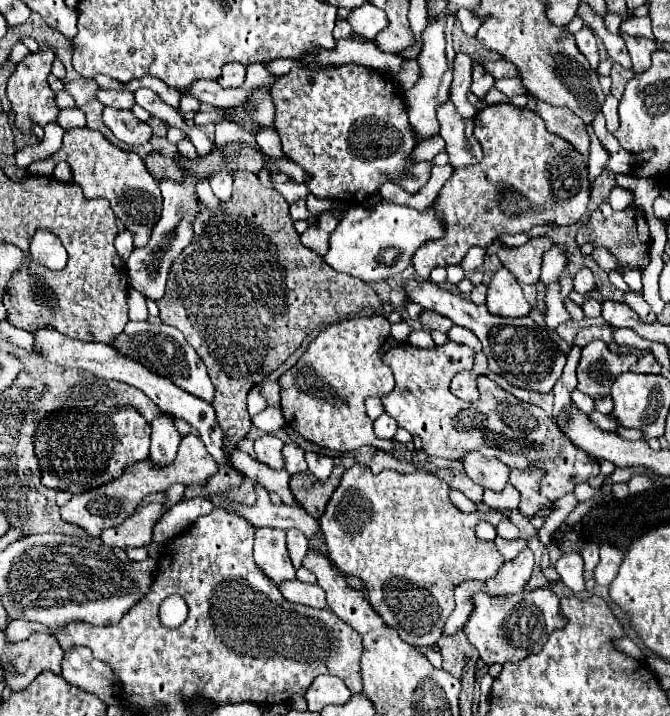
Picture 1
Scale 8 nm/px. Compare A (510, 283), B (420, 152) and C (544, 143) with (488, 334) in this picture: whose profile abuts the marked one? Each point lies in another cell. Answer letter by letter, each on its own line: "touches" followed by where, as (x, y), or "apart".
A: touches (502, 316)
B: apart
C: touches (421, 278)

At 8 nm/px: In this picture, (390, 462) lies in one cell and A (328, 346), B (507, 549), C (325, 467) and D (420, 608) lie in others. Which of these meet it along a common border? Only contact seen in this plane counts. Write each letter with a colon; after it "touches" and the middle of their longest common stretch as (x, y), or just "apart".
A: touches (383, 450)
B: apart
C: apart
D: touches (391, 469)

